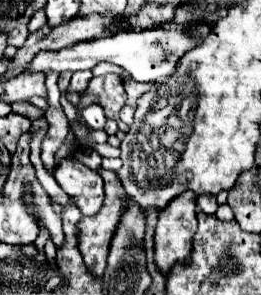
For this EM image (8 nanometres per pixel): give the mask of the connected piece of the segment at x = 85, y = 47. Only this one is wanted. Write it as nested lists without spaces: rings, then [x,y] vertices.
[[[158,27],[158,29],[148,29],[148,31],[124,31],[124,33],[118,33],[118,35],[112,35],[112,37],[76,43],[76,45],[64,47],[60,51],[40,51],[26,65],[26,69],[28,71],[44,71],[44,73],[48,73],[48,71],[62,73],[62,71],[92,69],[100,61],[110,61],[110,63],[126,69],[134,77],[134,81],[154,83],[160,77],[172,75],[178,59],[186,51],[190,51],[198,41],[200,39],[192,39],[192,37],[184,35],[184,31],[180,27],[172,27],[172,29]]]

